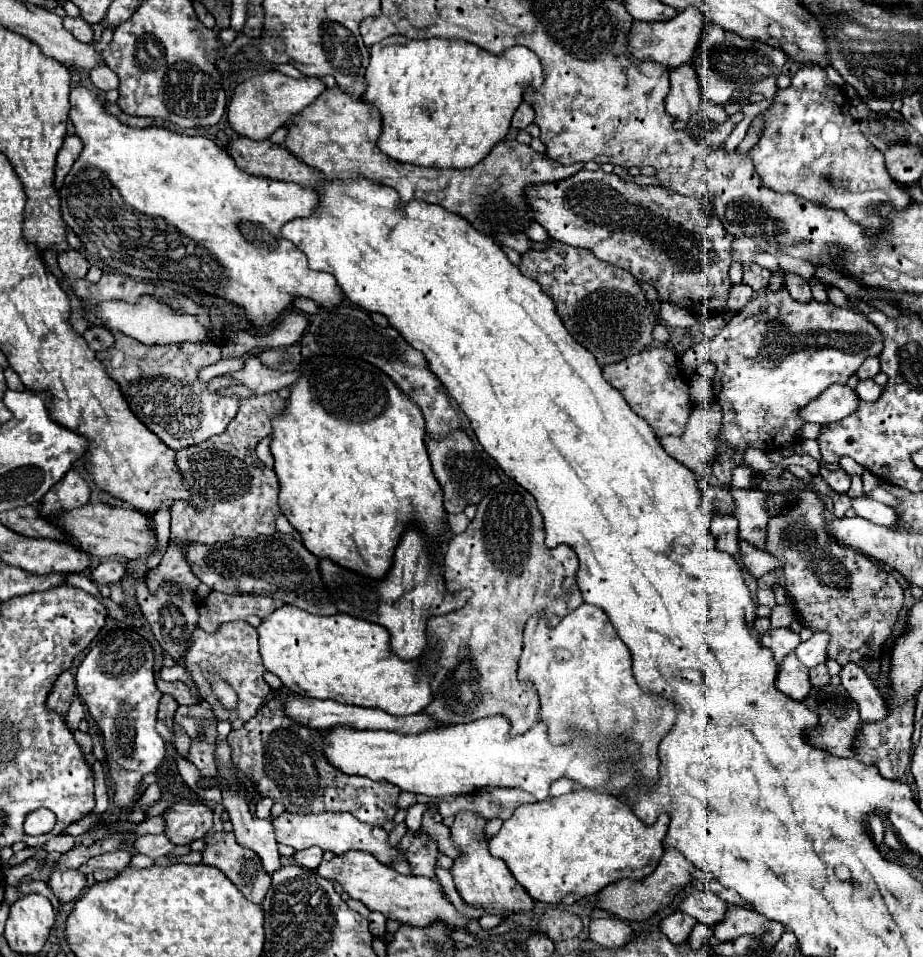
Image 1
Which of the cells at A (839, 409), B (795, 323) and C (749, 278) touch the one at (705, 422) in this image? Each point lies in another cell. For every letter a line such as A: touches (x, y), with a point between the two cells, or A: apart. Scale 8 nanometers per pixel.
A: apart
B: touches (718, 434)
C: apart

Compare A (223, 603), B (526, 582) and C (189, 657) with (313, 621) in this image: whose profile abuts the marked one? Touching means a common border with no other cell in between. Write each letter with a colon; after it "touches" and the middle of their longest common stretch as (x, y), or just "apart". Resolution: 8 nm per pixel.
A: touches (273, 611)
B: touches (433, 691)
C: touches (259, 651)

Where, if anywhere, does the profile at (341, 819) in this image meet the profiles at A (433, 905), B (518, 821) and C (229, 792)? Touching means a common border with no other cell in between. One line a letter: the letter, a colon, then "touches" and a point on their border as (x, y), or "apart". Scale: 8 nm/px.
A: touches (368, 853)
B: apart
C: touches (274, 832)

